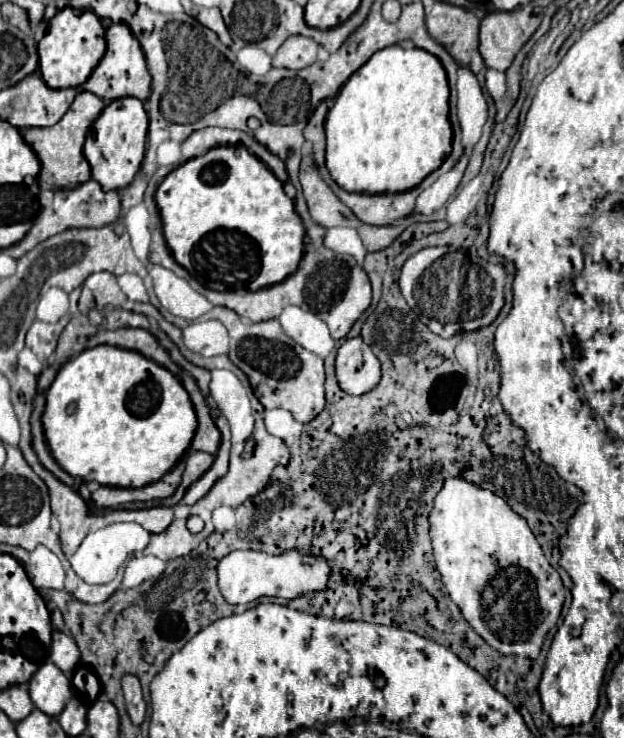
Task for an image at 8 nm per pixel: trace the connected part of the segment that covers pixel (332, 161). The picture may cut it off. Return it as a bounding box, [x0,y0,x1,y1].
[325,46,453,192]

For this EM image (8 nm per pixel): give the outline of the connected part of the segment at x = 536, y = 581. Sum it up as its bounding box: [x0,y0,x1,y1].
[429,476,565,660]

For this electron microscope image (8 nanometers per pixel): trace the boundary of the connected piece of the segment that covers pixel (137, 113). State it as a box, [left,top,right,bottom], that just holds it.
[85,98,148,190]

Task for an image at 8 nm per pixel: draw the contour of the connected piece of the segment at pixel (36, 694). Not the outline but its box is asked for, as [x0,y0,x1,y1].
[29,662,75,716]

